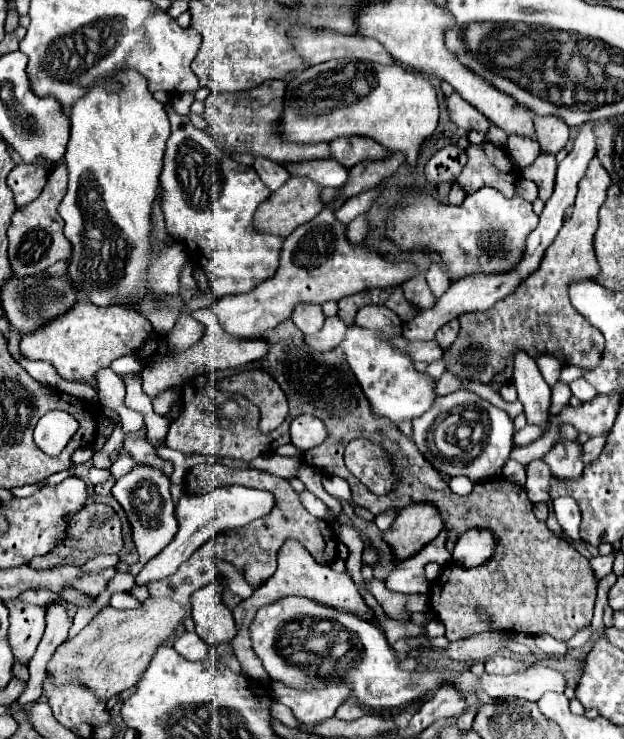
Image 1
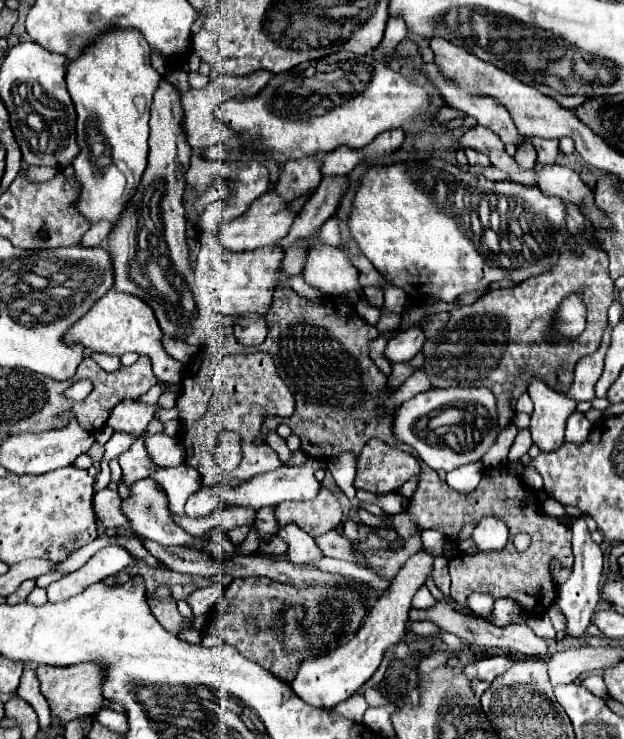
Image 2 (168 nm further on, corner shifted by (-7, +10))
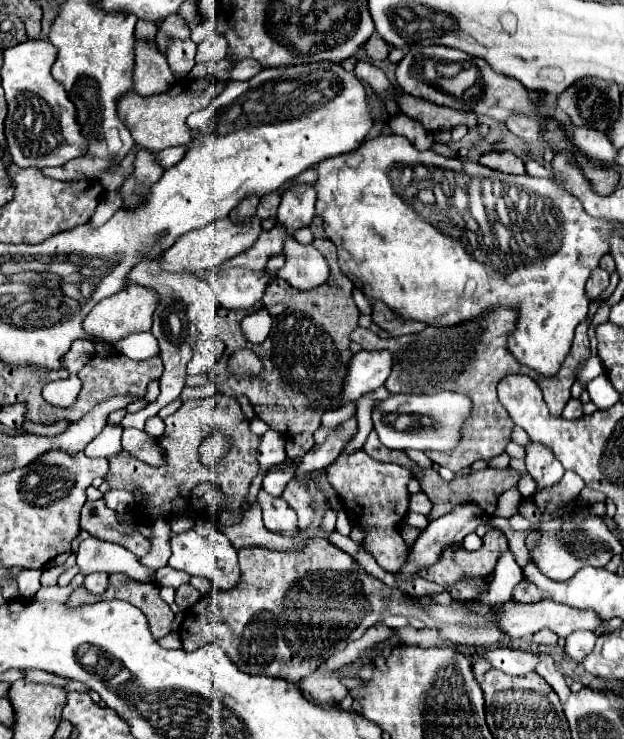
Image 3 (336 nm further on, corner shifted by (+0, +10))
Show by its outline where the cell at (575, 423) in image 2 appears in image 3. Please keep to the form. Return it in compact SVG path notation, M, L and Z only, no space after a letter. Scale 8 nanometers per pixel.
M570 398L568 404L566 404L566 408L564 408L564 412L562 412L562 418L566 418L566 420L576 420L576 418L580 418L582 414L584 414L584 412L582 412L582 402Z

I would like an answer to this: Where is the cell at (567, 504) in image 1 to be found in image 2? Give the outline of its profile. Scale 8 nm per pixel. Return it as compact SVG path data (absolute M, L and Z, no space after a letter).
M577 518L573 524L571 524L571 530L573 530L573 554L575 554L575 564L573 564L573 572L571 576L567 578L565 584L559 586L557 590L557 604L561 606L563 614L567 616L567 626L569 626L569 634L579 638L585 634L589 622L591 622L591 616L595 612L595 604L599 600L599 580L603 576L603 552L599 548L599 544L595 544L591 540L591 534L587 530L587 524L585 524L585 518Z

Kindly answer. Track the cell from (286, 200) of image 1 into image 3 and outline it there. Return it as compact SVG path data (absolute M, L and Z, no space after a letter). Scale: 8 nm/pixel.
M218 218L210 224L206 224L204 228L198 228L198 230L192 230L188 234L180 236L180 240L162 254L164 268L168 268L168 272L200 274L212 266L218 266L218 264L230 260L238 252L244 252L246 248L250 248L256 242L256 236L260 232L262 232L260 220L254 220L252 224L250 222L248 224L234 224L230 218Z

